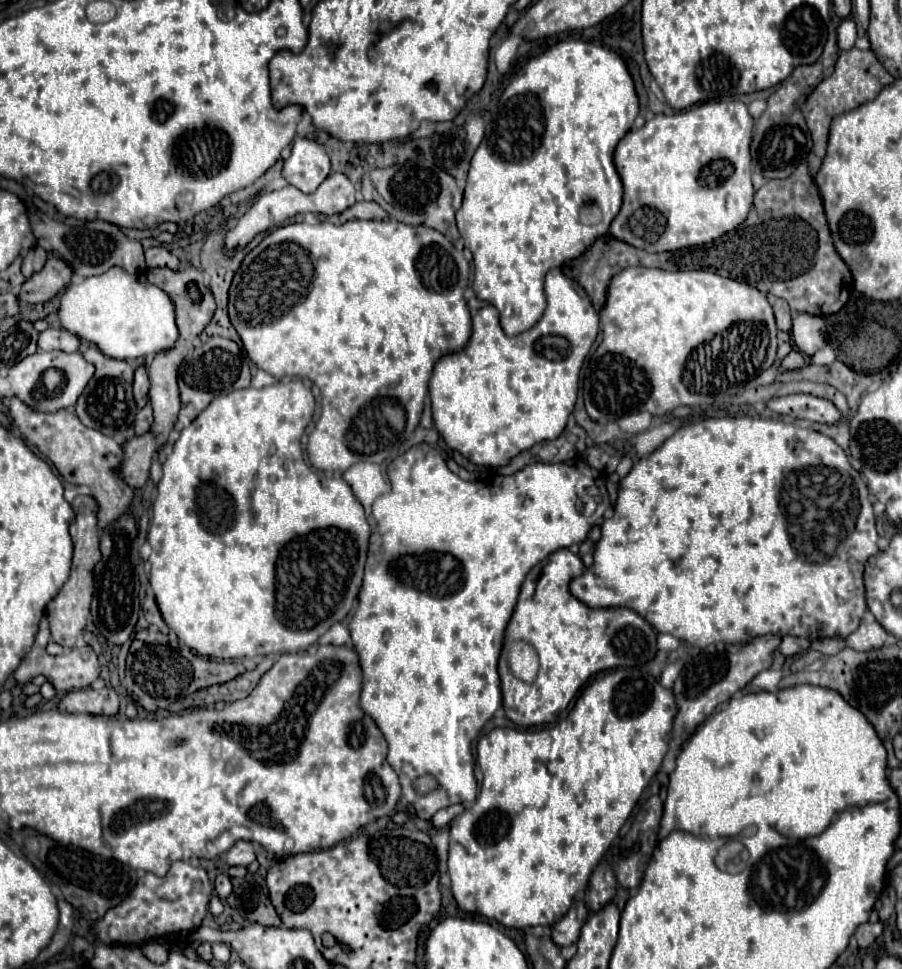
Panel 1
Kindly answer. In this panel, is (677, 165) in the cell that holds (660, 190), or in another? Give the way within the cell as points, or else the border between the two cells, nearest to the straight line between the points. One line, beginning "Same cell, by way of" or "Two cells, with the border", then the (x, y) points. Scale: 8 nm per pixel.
Same cell, by way of (668, 178)

